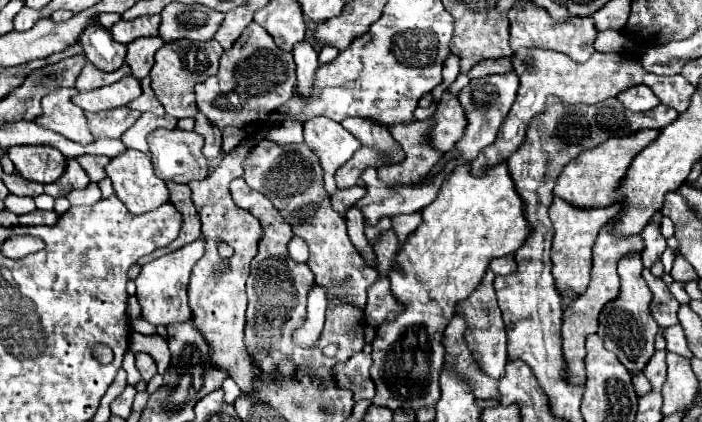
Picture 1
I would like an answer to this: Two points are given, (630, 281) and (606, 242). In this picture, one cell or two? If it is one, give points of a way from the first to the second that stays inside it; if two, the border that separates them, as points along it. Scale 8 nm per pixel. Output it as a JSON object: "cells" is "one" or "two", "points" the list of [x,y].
{"cells":"two","points":[[602,309],[607,302],[610,302],[616,298],[616,295],[619,295],[620,278],[617,270],[619,260],[627,256],[627,254],[641,254]]}

